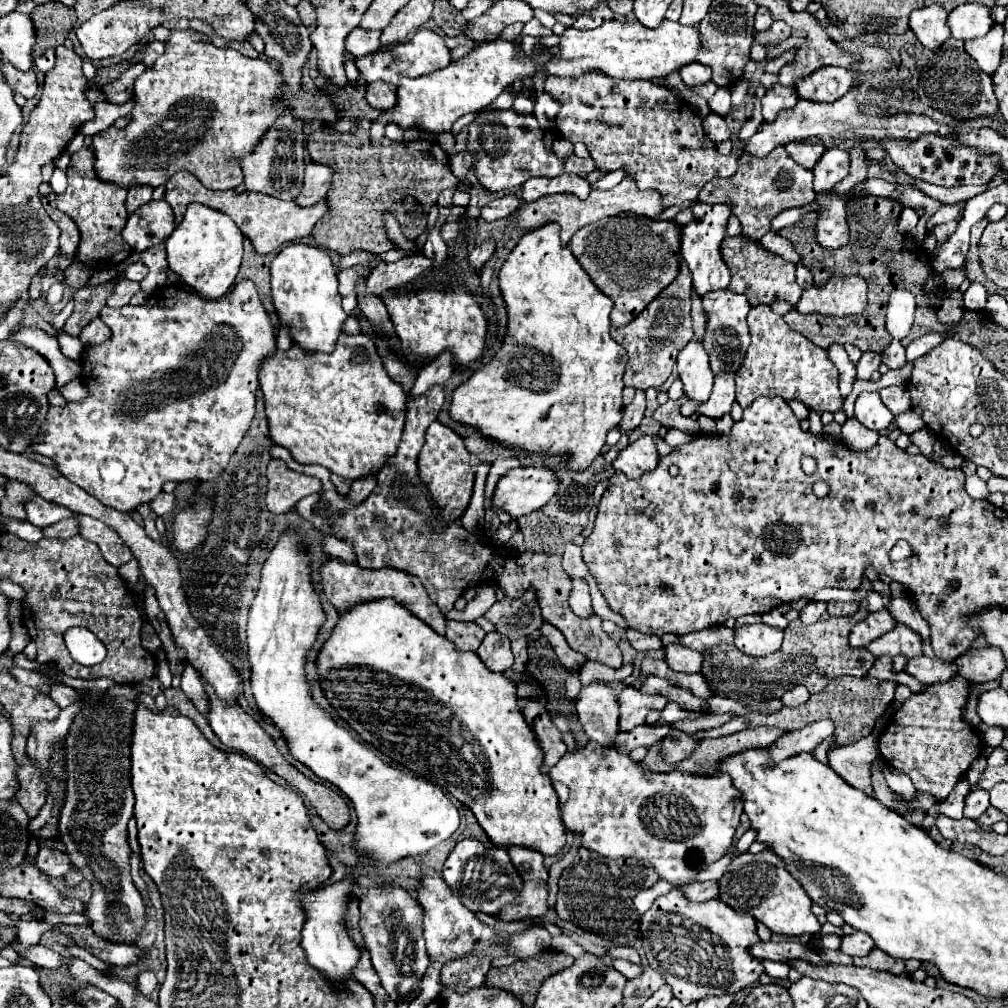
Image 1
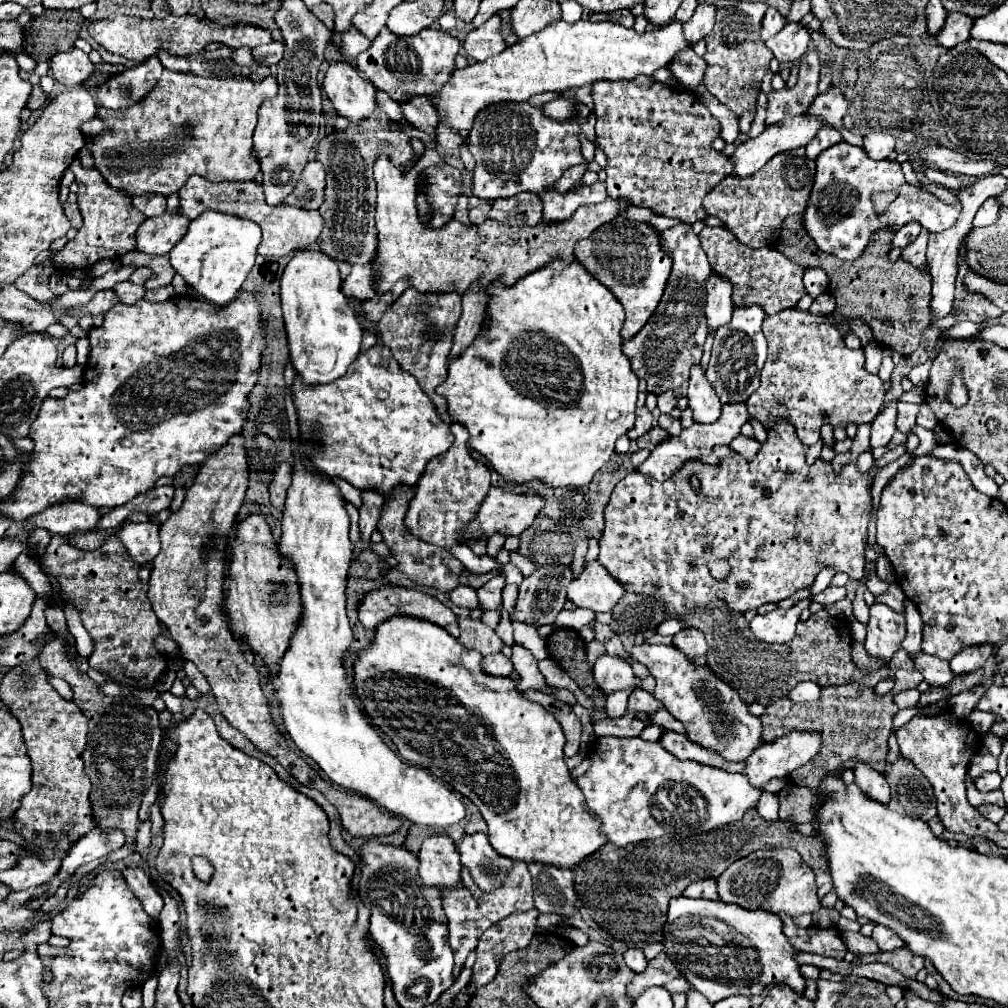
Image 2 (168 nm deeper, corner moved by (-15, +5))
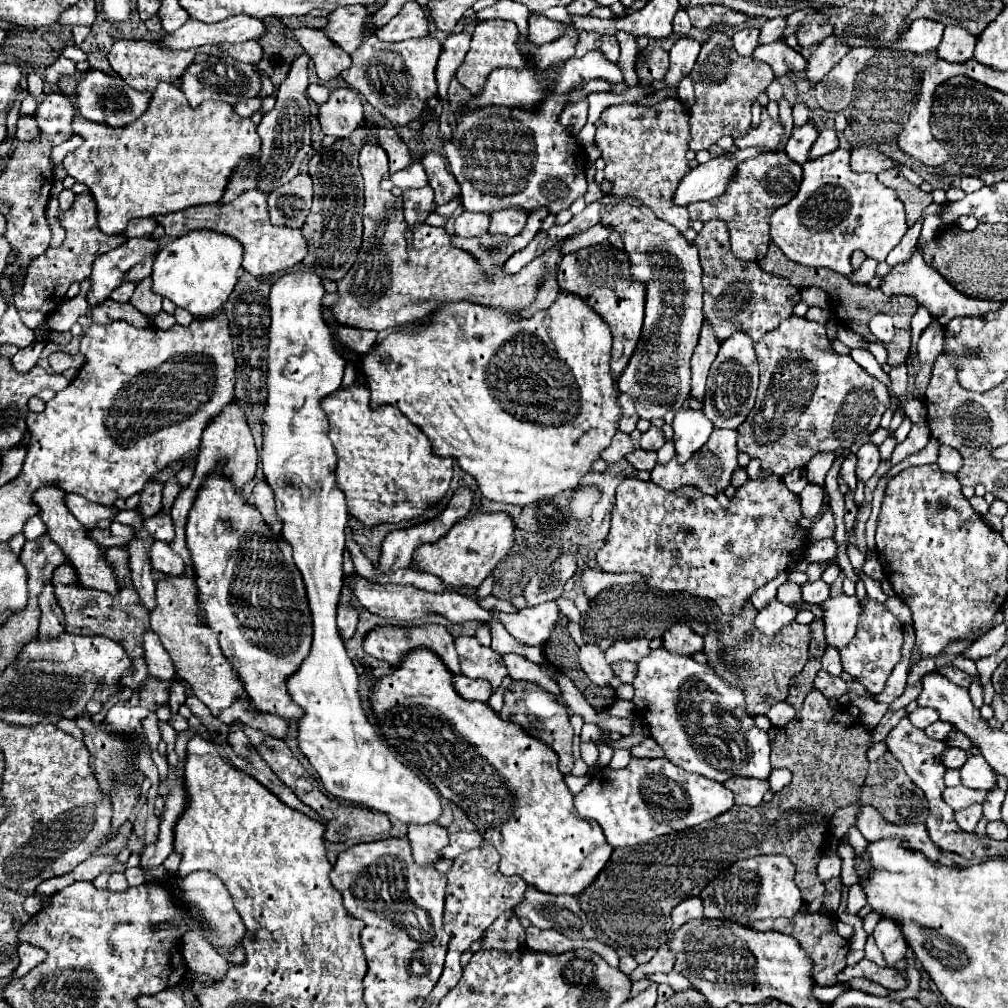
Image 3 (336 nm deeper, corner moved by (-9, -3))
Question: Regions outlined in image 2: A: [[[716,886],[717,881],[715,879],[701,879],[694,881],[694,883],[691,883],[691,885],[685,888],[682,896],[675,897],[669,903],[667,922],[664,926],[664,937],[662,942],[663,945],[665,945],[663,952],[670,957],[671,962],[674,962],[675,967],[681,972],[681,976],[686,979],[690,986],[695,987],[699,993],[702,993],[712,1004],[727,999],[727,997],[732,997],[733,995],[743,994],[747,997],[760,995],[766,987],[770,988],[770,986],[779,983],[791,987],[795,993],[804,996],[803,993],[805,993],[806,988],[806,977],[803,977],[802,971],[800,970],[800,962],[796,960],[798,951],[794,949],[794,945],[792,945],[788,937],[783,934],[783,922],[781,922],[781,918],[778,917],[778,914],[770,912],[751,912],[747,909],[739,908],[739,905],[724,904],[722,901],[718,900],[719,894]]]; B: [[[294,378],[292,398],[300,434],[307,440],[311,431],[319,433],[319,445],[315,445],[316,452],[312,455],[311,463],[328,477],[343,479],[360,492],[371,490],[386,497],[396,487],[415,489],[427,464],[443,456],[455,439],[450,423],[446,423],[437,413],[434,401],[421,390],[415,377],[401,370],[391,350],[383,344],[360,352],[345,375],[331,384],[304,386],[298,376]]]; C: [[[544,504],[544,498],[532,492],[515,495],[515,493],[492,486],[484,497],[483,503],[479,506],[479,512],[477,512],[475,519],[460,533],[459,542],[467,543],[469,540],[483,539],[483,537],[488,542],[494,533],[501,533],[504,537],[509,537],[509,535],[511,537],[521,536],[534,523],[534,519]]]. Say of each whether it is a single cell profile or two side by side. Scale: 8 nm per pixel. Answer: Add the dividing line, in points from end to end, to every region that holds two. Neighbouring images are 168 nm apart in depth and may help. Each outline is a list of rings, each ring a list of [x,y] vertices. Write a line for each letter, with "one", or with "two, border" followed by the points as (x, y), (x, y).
A: two, border (682, 896), (700, 898), (717, 900)
B: one
C: one

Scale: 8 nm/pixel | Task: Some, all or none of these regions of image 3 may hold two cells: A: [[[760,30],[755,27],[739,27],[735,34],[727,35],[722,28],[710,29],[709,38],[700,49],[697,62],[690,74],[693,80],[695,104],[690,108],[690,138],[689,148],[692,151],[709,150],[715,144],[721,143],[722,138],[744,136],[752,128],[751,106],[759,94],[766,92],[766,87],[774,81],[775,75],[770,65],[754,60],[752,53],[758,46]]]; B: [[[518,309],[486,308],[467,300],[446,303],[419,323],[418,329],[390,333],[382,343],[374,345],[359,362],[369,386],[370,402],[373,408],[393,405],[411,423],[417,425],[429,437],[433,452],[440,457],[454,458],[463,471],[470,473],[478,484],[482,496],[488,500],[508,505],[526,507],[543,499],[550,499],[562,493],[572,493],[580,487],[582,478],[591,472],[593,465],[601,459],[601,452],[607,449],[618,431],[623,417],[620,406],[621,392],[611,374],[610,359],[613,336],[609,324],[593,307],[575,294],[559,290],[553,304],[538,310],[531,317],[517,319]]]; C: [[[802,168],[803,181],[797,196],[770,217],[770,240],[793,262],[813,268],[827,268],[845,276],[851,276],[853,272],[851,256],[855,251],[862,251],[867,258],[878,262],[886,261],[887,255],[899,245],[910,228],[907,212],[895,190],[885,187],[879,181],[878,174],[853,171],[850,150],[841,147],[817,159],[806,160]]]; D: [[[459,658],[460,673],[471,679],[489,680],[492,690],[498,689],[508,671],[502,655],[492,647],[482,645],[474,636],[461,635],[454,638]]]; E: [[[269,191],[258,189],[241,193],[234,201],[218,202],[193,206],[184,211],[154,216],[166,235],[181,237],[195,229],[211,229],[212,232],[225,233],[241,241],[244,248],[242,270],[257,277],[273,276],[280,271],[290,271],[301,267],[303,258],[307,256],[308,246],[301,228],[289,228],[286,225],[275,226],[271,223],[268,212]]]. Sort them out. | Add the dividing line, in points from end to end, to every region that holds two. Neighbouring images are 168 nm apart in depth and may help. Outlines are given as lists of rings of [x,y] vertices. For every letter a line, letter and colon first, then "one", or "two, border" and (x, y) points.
A: two, border (732, 37), (733, 47), (740, 54), (751, 56)
B: one
C: one
D: one
E: one

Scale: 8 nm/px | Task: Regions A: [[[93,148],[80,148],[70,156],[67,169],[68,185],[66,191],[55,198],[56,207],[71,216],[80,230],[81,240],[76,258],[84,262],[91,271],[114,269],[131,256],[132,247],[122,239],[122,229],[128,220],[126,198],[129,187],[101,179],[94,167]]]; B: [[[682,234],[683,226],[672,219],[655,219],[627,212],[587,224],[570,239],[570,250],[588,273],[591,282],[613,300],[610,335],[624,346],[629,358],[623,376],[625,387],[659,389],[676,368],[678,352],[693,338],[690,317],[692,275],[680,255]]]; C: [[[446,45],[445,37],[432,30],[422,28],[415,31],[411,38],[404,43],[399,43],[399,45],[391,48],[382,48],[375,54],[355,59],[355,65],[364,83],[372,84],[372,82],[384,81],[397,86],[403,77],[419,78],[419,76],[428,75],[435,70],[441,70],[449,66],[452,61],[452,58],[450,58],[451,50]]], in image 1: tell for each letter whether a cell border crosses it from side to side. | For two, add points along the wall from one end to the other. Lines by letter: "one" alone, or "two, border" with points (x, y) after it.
A: one
B: two, border (681, 259), (679, 261), (679, 272), (671, 282), (630, 321), (623, 325), (611, 327)
C: one

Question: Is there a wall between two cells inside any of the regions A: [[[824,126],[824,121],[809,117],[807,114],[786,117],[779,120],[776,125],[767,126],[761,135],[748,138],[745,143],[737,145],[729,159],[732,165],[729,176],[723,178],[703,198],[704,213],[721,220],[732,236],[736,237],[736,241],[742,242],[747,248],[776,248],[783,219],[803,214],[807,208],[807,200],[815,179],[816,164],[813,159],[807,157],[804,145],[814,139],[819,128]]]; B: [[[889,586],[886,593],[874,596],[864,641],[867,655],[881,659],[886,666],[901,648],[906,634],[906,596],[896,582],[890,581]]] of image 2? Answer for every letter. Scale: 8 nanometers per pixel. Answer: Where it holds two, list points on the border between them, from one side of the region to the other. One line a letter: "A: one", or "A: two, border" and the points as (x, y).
A: two, border (804, 146), (791, 148), (775, 154), (761, 168), (749, 176), (742, 178), (729, 176)
B: two, border (875, 604), (885, 603), (903, 616)

